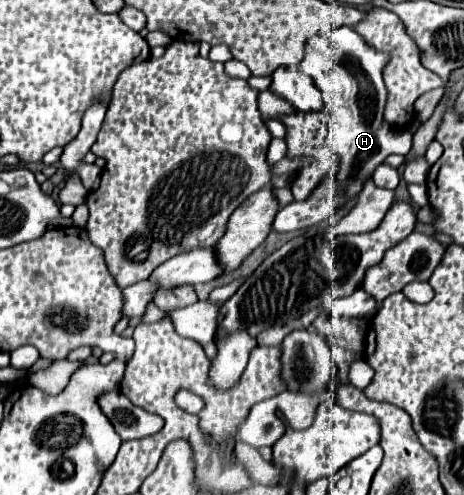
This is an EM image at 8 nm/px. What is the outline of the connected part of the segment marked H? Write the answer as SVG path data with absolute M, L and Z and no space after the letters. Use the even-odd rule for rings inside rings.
M340 26L328 34L314 34L308 38L304 58L298 64L298 68L304 74L312 76L316 86L322 90L326 108L332 114L328 144L332 152L340 158L340 164L334 174L326 174L322 178L322 182L312 190L312 194L306 200L294 200L278 210L272 224L276 232L290 232L324 222L336 208L358 198L366 180L386 160L386 156L404 156L410 150L410 134L406 134L406 140L400 140L398 132L392 132L382 118L386 104L382 68L386 62L388 54L370 48L360 38L360 34L354 32L354 28Z

